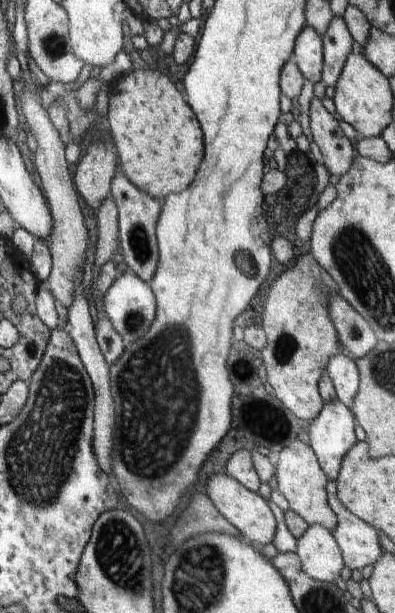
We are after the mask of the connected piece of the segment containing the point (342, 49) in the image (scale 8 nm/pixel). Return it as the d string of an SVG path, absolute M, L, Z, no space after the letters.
M334 16L330 20L326 32L322 34L322 46L324 46L324 66L320 82L324 82L326 86L336 86L336 82L342 76L342 68L348 54L356 50L356 44L342 16Z

